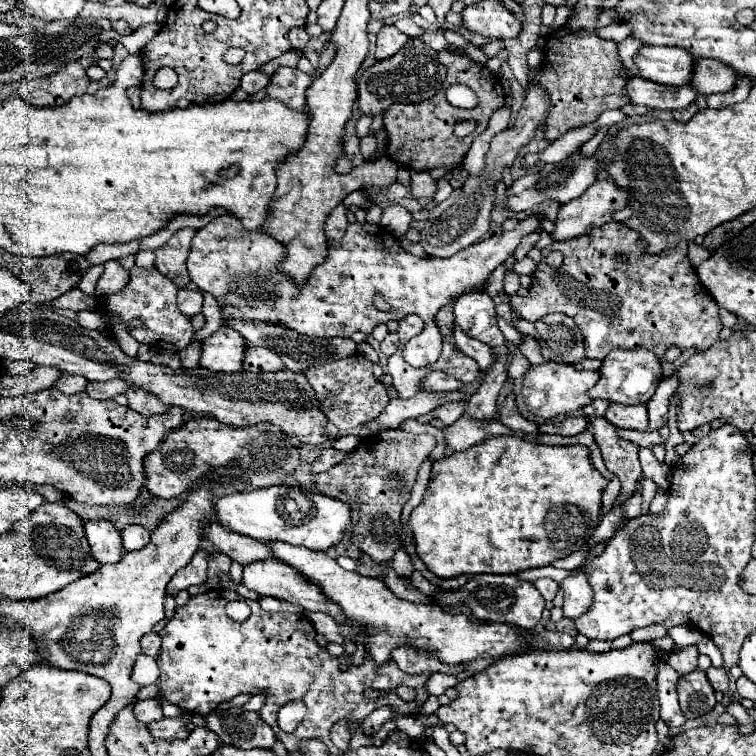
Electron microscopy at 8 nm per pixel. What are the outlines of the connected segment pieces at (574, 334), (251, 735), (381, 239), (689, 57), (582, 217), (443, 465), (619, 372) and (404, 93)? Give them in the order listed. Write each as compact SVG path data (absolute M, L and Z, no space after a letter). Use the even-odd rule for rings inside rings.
M563 316L563 320L551 320L551 324L545 320L539 320L535 324L545 360L571 364L587 358L583 348L583 336L571 318Z
M233 708L221 714L207 716L207 728L213 730L223 744L253 750L253 748L271 748L275 744L275 734L267 724L259 720L257 712L243 712Z
M531 214L527 220L519 222L515 230L503 232L499 236L493 234L487 240L471 244L469 248L465 248L463 252L457 252L451 258L417 258L407 248L403 248L399 240L383 226L369 224L369 222L355 222L355 224L349 224L341 242L329 242L327 260L311 272L313 276L307 280L303 288L295 288L285 276L279 276L279 272L275 272L275 264L283 260L283 252L285 252L285 248L277 240L263 236L263 232L259 230L251 230L251 232L243 230L243 226L239 226L239 220L235 220L233 216L217 216L205 228L197 230L191 242L187 270L189 270L191 282L199 290L213 294L221 302L223 316L239 316L241 320L259 320L259 322L275 322L275 324L283 322L289 328L309 338L323 338L323 340L337 338L337 336L351 338L351 334L357 330L363 334L371 334L375 326L385 324L387 320L403 320L409 314L421 316L423 322L435 322L435 314L443 306L447 306L451 300L455 300L463 292L481 290L489 274L515 252L521 238L541 228L541 216L543 214ZM375 292L383 292L383 296L387 296L387 302L391 304L391 312L375 312L375 306L371 304L371 296Z
M645 46L639 50L635 64L641 78L667 86L691 84L695 56L677 46Z
M597 180L587 192L567 204L561 204L555 222L553 240L569 240L597 228L629 204L629 194L611 180Z
M493 436L481 444L471 446L465 452L453 452L441 460L437 460L431 468L431 478L427 484L427 490L423 494L421 504L411 512L411 528L413 528L413 538L415 538L415 548L417 556L425 562L425 566L437 574L439 578L453 578L461 574L511 574L511 572L523 572L529 568L539 568L539 566L549 566L557 558L565 558L573 552L577 552L581 546L585 546L601 516L601 496L607 486L607 480L593 468L591 458L589 458L589 448L577 444L577 446L545 446L545 444L535 444L527 442L519 436Z
M645 348L613 350L603 360L601 380L591 388L589 396L591 398L603 398L603 400L617 402L617 404L645 404L655 394L661 378L663 378L661 362L659 362L659 358L653 352L649 352Z
M411 38L397 54L391 58L375 62L363 72L357 84L359 110L363 114L377 116L381 110L387 110L391 104L415 104L435 96L445 82L445 68L437 60L437 52L429 48L421 38Z

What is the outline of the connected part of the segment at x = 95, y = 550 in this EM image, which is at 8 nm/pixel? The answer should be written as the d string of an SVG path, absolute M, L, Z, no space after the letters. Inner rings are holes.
M107 520L85 522L85 536L91 548L91 556L95 556L99 564L115 564L125 554L119 540L119 530Z

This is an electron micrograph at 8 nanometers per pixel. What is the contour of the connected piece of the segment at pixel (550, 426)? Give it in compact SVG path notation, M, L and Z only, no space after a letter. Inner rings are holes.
M569 416L565 418L565 422L545 422L545 424L537 424L537 428L543 434L559 434L559 436L575 436L579 432L583 432L589 426L585 416Z

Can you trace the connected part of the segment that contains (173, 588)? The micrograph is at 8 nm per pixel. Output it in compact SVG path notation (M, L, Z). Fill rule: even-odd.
M207 546L207 548L199 550L193 556L193 560L171 578L171 582L167 584L167 594L169 596L177 596L177 592L187 590L189 586L203 584L207 580L207 558L211 554L215 554L215 552L217 552L215 546Z

